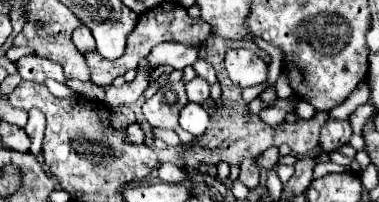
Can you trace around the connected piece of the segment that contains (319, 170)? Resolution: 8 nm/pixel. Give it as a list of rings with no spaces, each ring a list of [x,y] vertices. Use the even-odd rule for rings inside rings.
[[[331,161],[318,164],[315,166],[313,170],[313,179],[320,178],[330,171],[335,171],[336,173],[342,173],[345,171],[345,168]]]

